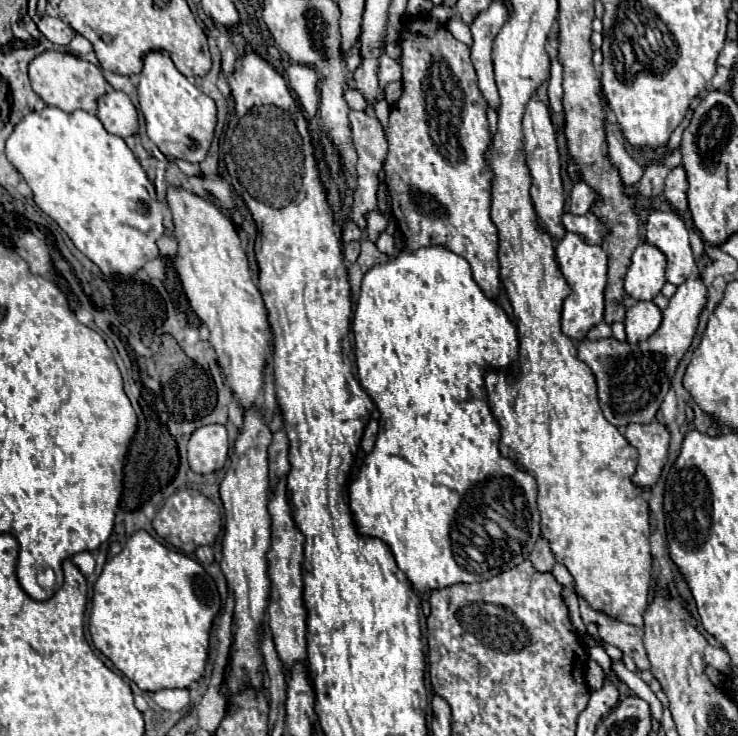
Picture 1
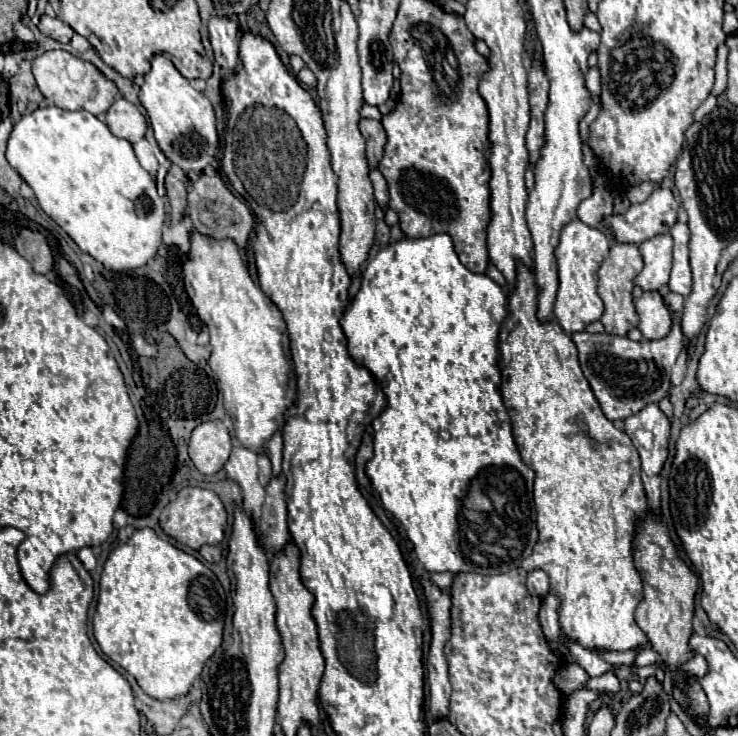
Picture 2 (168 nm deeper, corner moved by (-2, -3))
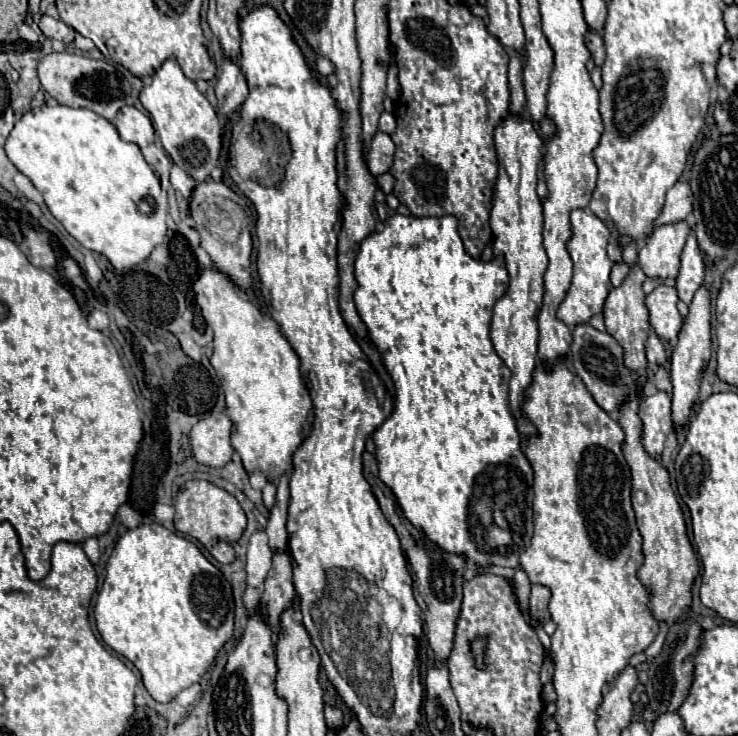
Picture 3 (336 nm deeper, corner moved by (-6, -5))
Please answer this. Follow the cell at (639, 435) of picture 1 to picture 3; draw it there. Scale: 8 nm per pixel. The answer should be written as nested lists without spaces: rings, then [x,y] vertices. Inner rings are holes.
[[[654,392],[640,402],[640,418],[644,424],[644,448],[660,458],[664,442],[672,432],[672,414],[670,414],[670,396],[666,392]]]

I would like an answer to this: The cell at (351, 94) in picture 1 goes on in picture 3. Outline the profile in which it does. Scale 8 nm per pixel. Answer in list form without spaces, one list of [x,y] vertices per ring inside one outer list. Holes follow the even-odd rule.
[[[384,111],[379,118],[378,130],[387,134],[391,134],[394,132],[396,126],[397,123],[394,115]]]

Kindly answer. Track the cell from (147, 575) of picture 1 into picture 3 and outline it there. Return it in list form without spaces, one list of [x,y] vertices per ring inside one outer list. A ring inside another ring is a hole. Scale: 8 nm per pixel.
[[[140,524],[116,542],[106,564],[106,578],[94,606],[102,640],[126,656],[142,674],[142,682],[156,702],[174,700],[184,688],[200,682],[220,648],[234,632],[234,598],[224,574],[190,540],[166,530],[162,524]]]

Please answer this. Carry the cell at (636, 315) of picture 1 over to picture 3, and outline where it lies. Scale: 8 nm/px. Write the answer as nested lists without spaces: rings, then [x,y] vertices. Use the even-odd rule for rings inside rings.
[[[660,284],[658,288],[654,288],[654,292],[646,296],[646,308],[650,310],[650,326],[666,342],[676,340],[684,324],[684,318],[680,316],[676,304],[678,292],[676,288],[668,288],[666,284]]]

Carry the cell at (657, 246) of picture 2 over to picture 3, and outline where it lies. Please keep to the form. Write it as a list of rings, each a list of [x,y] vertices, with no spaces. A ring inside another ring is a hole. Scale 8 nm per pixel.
[[[686,220],[662,224],[654,228],[638,254],[638,264],[650,278],[676,278],[680,270],[680,254],[690,234]]]

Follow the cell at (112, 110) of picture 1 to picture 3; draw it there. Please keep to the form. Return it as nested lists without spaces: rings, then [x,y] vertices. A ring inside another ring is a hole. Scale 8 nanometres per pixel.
[[[124,106],[118,112],[114,126],[124,142],[134,142],[140,148],[154,142],[154,128],[150,118],[134,106]]]

